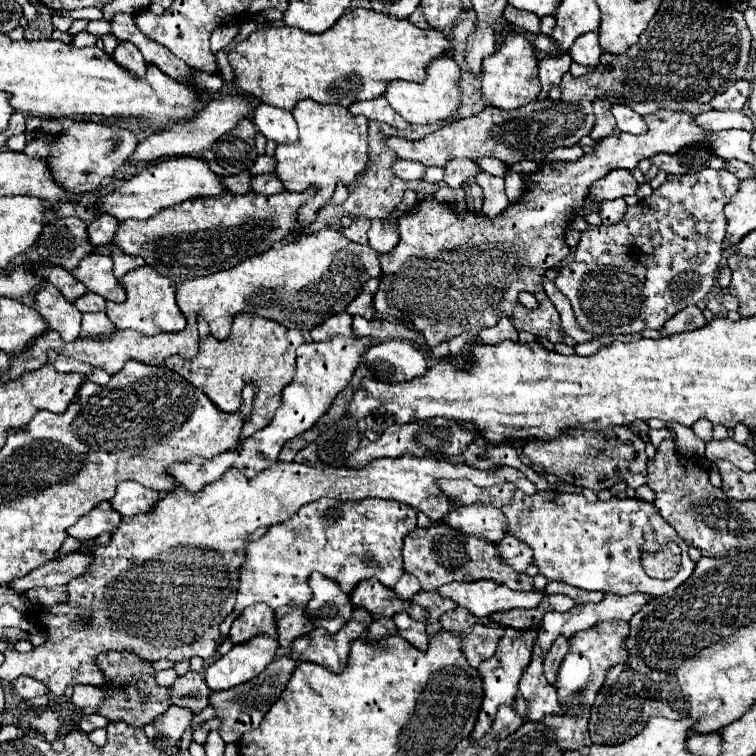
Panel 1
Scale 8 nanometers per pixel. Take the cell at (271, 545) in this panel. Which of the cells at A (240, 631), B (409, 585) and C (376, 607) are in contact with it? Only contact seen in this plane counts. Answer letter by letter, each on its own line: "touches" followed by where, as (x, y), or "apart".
A: touches (258, 602)
B: touches (398, 580)
C: touches (370, 578)

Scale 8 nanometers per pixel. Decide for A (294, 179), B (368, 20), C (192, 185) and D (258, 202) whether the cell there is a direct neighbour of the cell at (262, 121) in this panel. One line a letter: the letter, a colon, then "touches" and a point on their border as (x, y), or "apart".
A: touches (297, 128)
B: touches (275, 106)
C: apart
D: apart

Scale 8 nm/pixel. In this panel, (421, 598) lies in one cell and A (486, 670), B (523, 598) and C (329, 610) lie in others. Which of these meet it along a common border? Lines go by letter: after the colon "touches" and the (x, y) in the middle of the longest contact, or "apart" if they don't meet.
A: apart
B: touches (446, 598)
C: apart

